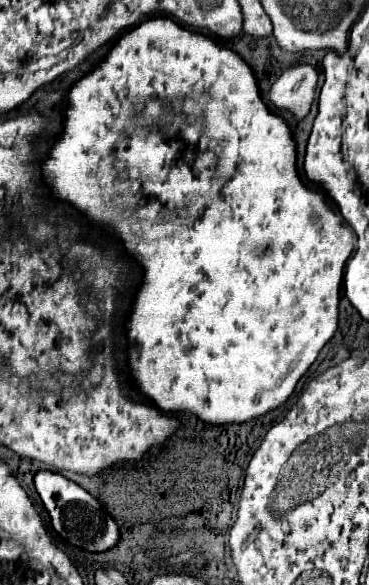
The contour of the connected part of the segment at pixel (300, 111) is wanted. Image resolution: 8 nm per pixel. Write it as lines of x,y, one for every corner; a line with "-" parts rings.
309,64
287,68
271,86
269,100
279,110
291,112
297,120
305,118
317,86
317,72

